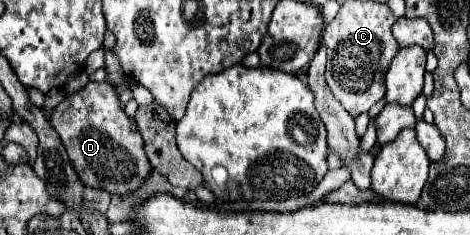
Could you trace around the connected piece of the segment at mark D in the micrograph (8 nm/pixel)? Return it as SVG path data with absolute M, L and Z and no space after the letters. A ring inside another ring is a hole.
M89 82L79 92L65 96L49 116L59 138L85 186L97 186L111 194L127 194L143 184L151 174L151 164L143 152L137 124L129 120L109 82Z

